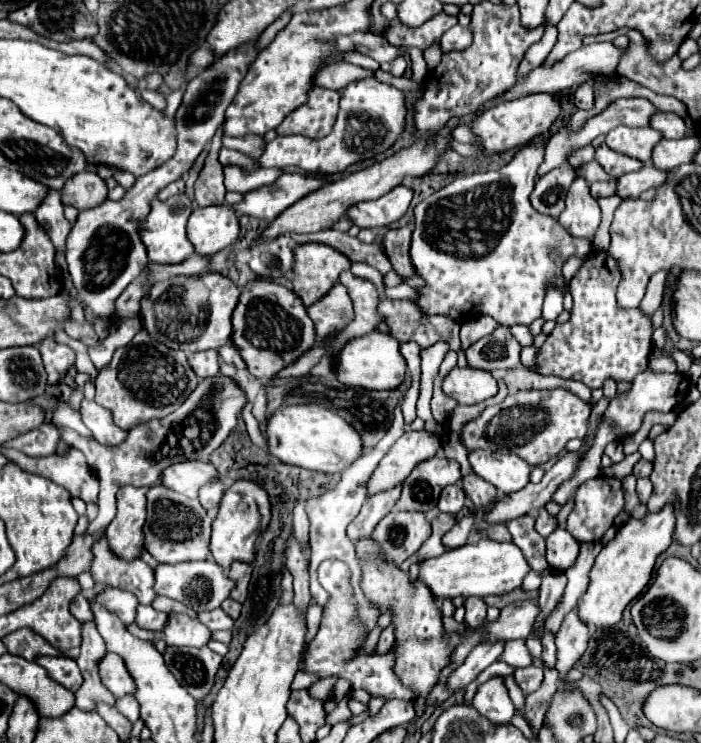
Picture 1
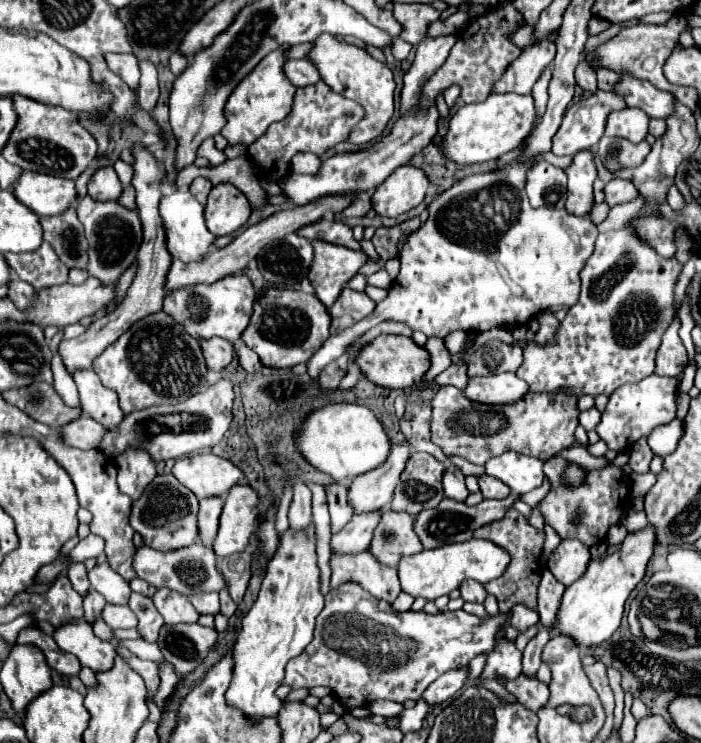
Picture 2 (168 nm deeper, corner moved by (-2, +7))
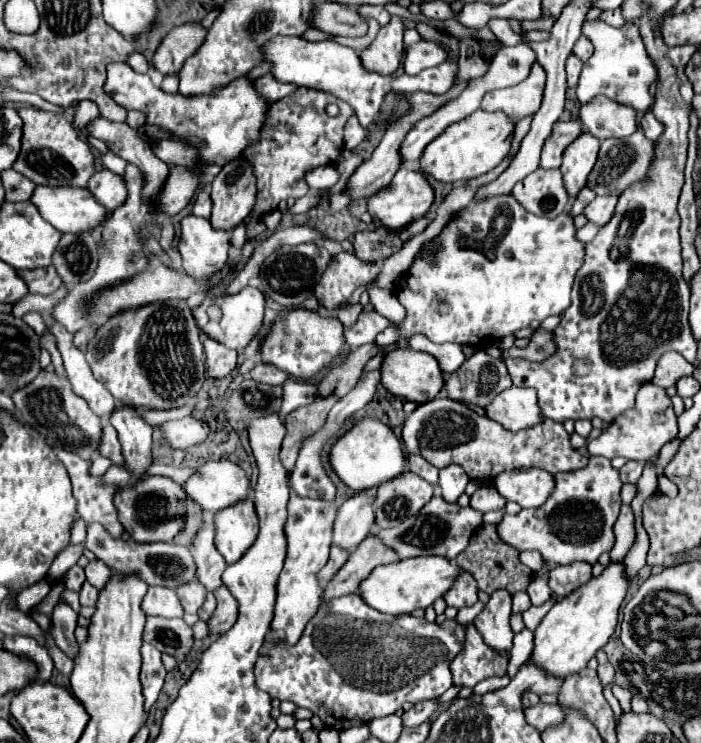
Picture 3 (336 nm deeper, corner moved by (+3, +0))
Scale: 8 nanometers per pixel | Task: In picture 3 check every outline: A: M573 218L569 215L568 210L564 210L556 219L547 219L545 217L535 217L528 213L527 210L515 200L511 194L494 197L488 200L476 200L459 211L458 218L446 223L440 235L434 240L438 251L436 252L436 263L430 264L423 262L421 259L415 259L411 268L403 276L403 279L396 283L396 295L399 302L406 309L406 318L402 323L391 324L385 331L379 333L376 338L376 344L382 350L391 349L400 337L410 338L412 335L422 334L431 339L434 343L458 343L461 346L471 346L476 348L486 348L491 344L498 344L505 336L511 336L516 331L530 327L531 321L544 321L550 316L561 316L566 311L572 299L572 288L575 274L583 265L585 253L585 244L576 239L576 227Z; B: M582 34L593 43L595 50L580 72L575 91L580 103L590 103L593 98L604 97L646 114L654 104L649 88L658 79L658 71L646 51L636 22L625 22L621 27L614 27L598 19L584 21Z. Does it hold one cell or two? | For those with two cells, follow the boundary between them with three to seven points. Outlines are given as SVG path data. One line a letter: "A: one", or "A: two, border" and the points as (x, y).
A: one
B: one

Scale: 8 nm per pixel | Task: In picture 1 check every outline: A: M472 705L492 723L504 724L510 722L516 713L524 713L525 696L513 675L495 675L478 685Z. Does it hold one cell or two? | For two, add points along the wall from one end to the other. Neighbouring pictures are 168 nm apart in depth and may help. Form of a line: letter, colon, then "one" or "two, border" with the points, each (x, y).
A: two, border (504, 676), (503, 682), (507, 695), (517, 712)

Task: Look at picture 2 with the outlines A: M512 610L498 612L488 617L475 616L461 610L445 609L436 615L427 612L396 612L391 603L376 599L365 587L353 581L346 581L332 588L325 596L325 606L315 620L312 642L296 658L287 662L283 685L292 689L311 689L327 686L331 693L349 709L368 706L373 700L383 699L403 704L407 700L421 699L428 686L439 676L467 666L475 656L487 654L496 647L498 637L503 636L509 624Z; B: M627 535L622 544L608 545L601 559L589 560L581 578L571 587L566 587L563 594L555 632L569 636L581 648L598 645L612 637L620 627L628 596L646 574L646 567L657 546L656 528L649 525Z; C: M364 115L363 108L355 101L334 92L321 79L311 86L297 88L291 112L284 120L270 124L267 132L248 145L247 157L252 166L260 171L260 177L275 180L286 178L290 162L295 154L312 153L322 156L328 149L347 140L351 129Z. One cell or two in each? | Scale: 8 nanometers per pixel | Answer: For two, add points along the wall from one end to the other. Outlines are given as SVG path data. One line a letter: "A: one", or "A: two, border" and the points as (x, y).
A: one
B: one
C: one

